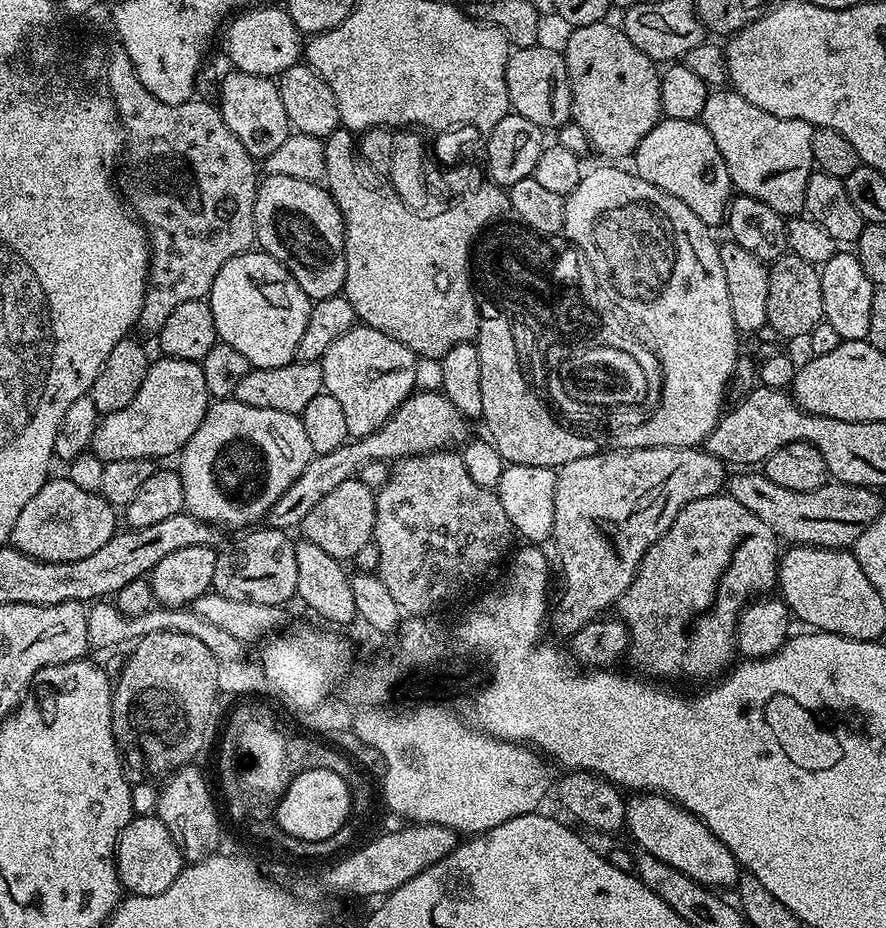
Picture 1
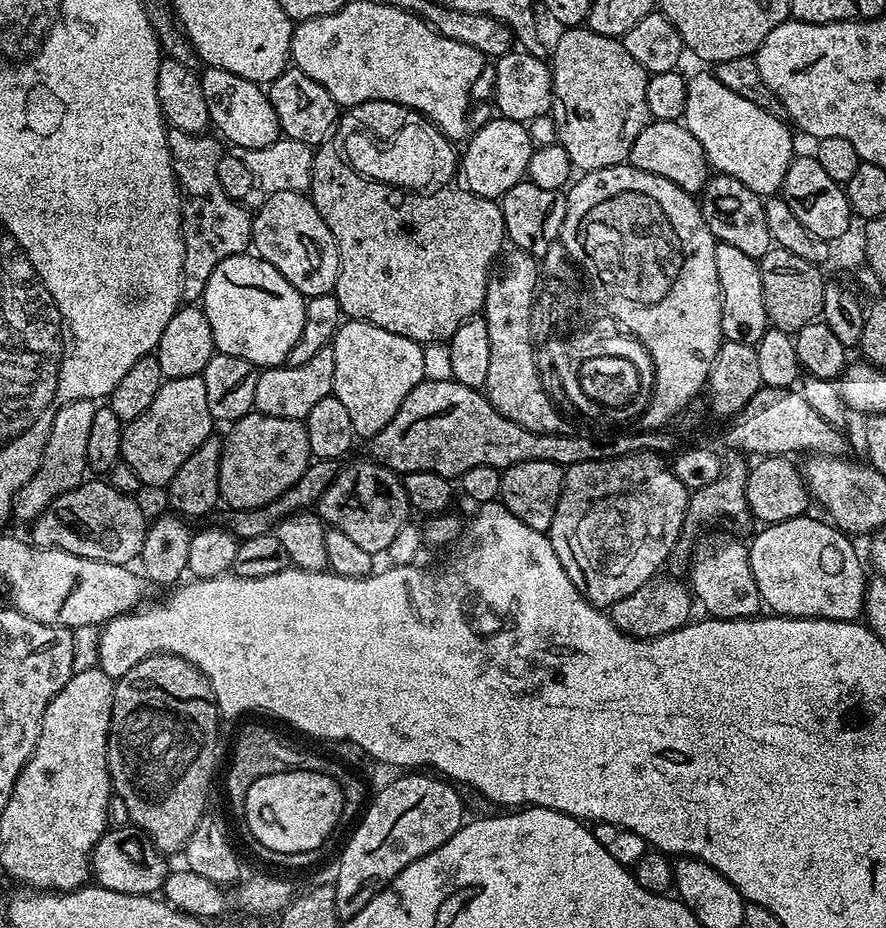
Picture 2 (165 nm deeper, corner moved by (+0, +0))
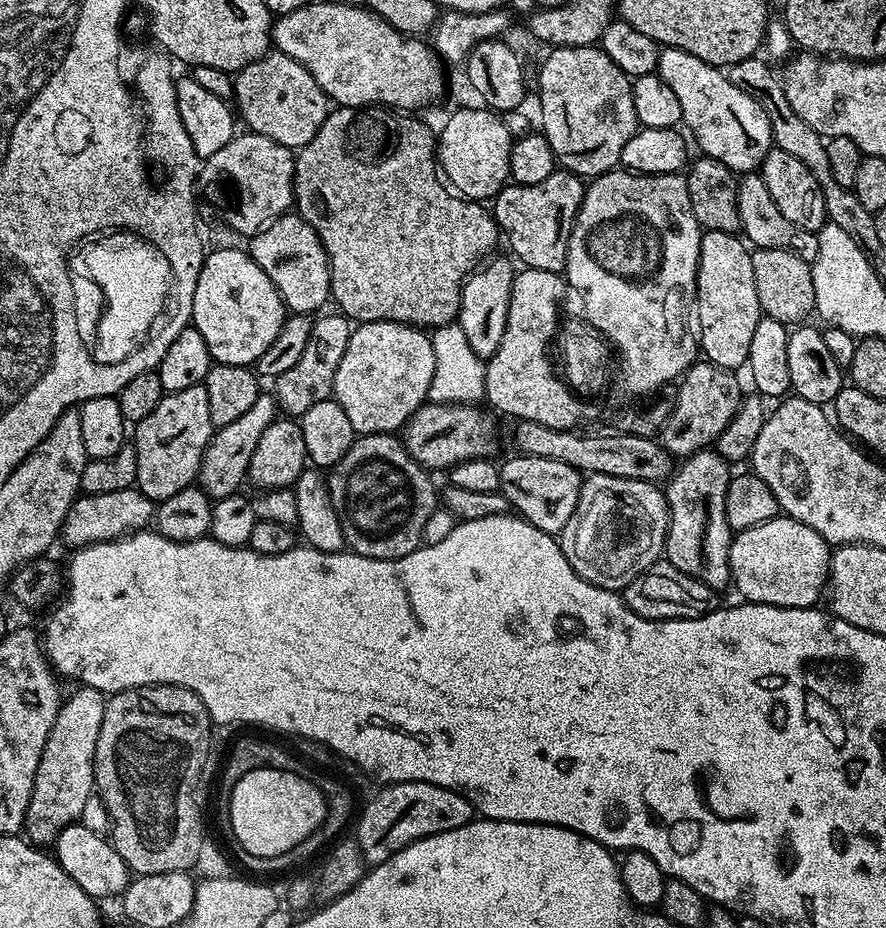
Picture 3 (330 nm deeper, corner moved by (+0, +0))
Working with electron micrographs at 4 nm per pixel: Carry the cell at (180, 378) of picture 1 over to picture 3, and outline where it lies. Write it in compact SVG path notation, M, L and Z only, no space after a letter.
M203 384L165 394L158 406L154 406L154 410L134 428L134 447L138 454L135 487L143 496L161 502L191 485L199 477L204 447L210 442L213 431L210 402Z

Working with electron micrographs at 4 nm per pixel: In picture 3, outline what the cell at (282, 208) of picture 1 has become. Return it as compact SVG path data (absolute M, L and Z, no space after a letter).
M285 214L278 217L270 226L266 226L256 236L251 237L250 244L252 244L250 254L254 262L258 262L262 270L266 270L270 282L274 282L278 294L284 299L285 309L289 313L316 314L323 309L320 307L324 303L329 303L332 291L332 279L330 278L332 267L328 264L328 255L316 231L299 214Z

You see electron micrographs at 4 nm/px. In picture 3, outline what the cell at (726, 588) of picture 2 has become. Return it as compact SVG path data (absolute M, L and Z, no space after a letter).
M698 451L681 459L666 481L668 533L663 559L682 574L690 574L714 590L732 584L730 546L734 533L726 522L726 490L730 479L728 468L729 461L716 451Z

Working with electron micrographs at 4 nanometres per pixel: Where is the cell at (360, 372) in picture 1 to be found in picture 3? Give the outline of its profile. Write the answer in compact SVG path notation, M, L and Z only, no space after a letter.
M389 320L357 323L350 334L350 342L346 342L346 354L342 354L342 362L338 362L332 396L338 406L346 410L346 418L350 418L350 426L354 426L357 434L396 434L420 409L421 404L428 400L430 378L434 378L434 346L427 331L413 328L411 324L399 324Z

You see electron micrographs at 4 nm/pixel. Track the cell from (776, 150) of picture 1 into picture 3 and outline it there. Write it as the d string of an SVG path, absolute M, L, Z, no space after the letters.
M661 47L656 72L662 82L674 90L682 106L683 127L690 136L692 131L691 139L694 144L696 139L703 155L722 162L734 174L747 174L759 169L768 151L774 147L774 141L766 110L762 110L750 94L738 90L721 69L702 62L702 58L694 58L694 54L686 50Z

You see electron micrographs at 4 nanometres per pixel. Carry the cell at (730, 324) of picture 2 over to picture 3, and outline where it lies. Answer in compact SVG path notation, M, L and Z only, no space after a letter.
M709 231L701 235L695 295L695 327L698 329L698 348L703 359L720 368L743 369L748 363L750 342L762 313L758 290L754 286L752 252L739 235Z

